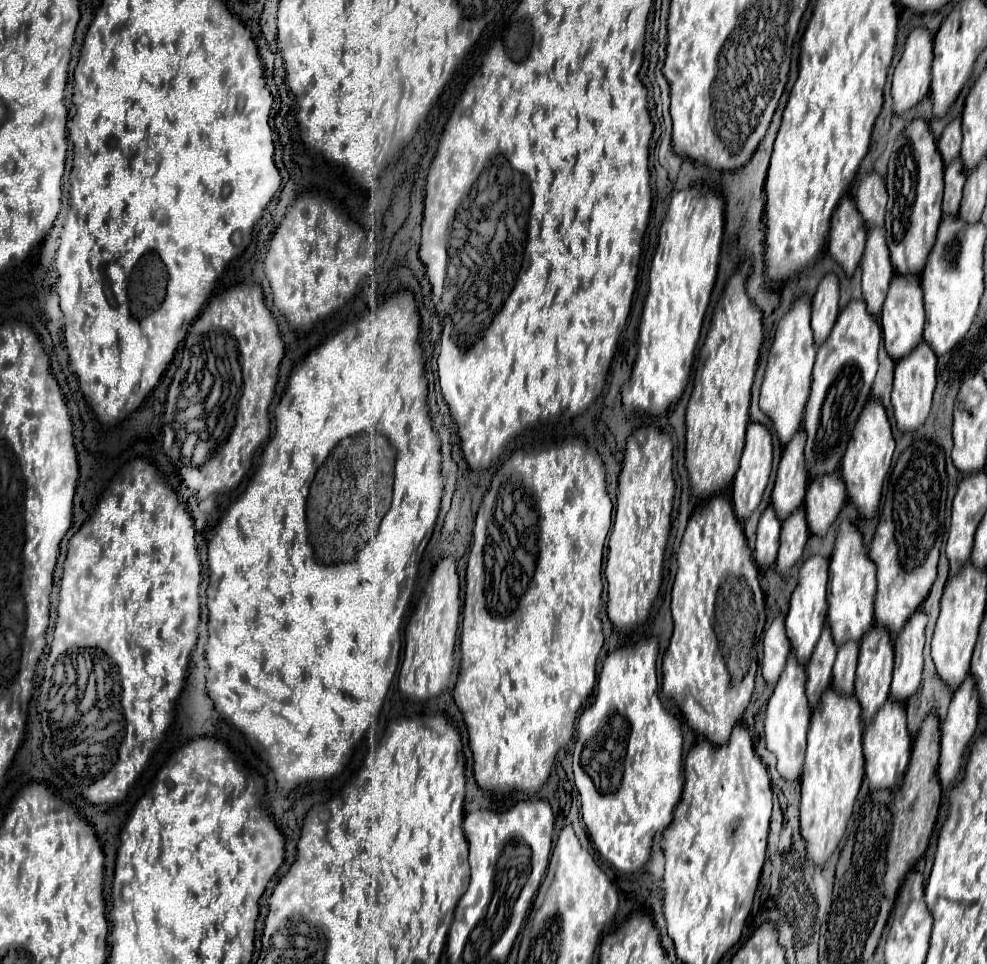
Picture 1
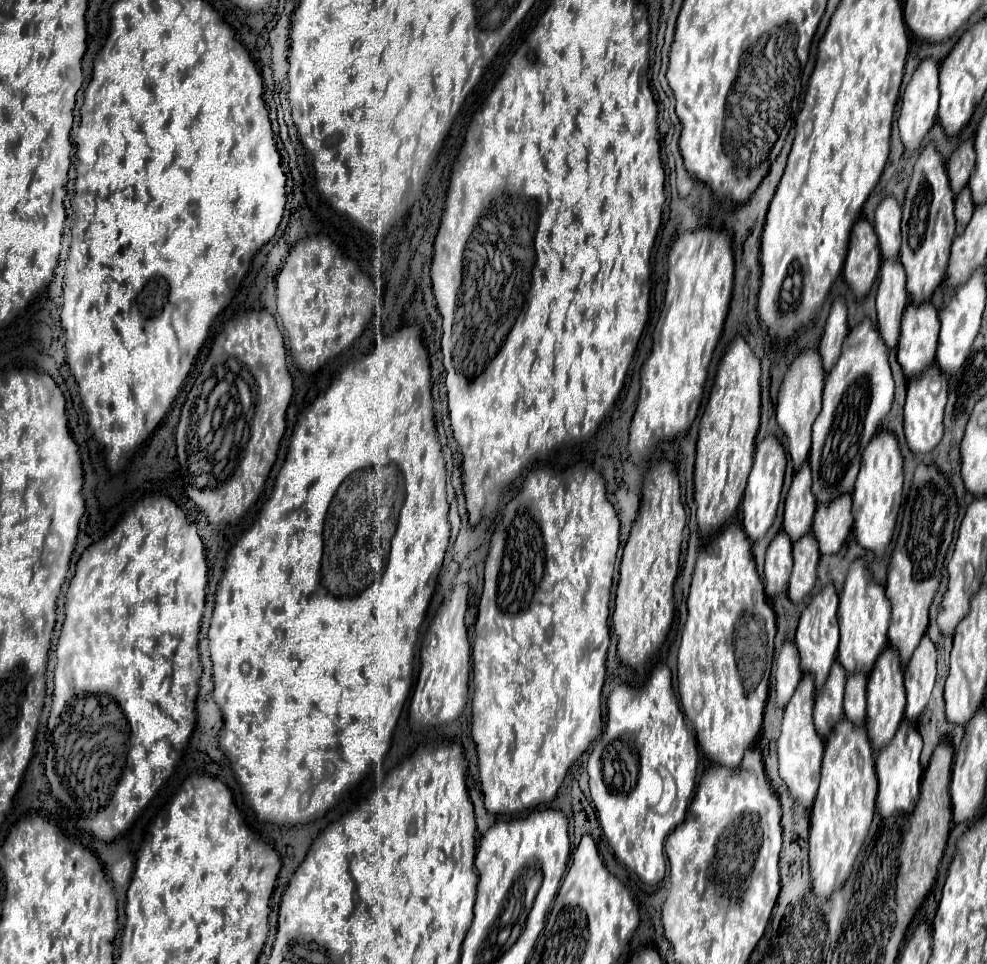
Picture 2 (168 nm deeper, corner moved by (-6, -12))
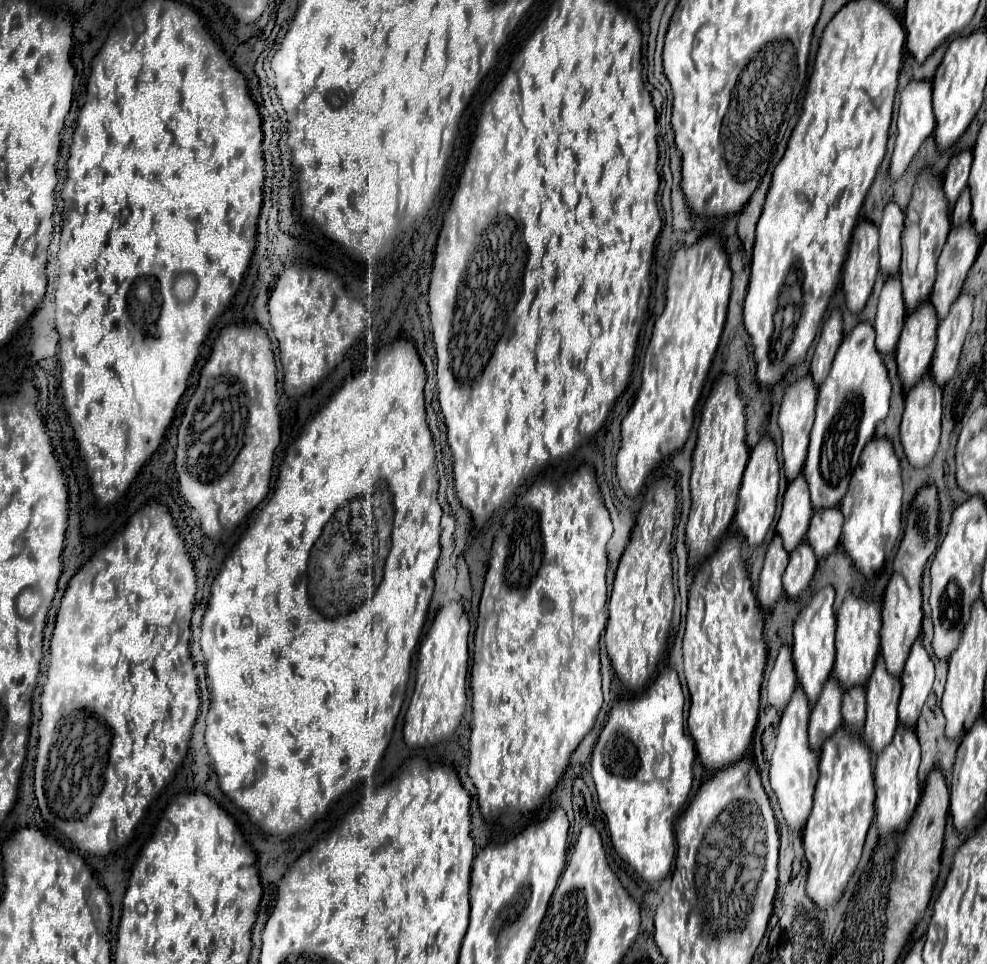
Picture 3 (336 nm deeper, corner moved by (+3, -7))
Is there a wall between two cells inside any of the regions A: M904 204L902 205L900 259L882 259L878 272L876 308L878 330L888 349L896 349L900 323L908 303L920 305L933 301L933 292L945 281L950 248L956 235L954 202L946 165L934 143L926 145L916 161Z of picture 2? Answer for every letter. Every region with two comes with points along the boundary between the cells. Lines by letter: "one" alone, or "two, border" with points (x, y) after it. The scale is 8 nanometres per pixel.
A: two, border (900, 259), (900, 264), (905, 273), (905, 288), (910, 302)

